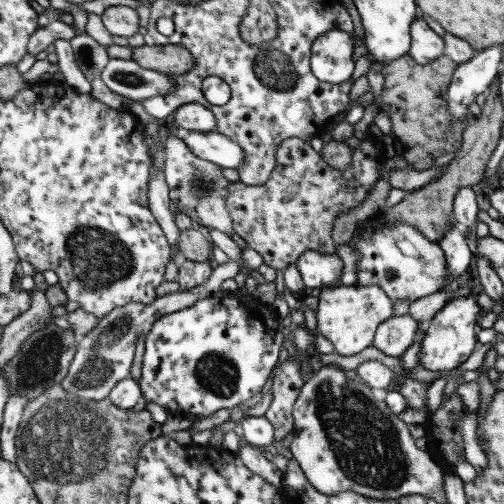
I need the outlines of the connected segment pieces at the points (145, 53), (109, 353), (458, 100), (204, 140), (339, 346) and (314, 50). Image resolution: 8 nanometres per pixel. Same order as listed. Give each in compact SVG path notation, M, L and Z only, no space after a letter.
M179 45L129 46L131 58L139 66L155 70L164 75L185 74L193 68L193 55L187 48Z
M249 248L241 249L242 264L237 265L229 258L227 263L218 265L212 270L207 281L197 284L186 291L175 291L161 297L155 297L151 303L141 303L139 301L123 304L115 307L105 316L98 319L97 324L87 334L77 339L76 349L71 362L69 363L66 376L61 378L59 386L63 391L71 393L76 398L87 401L100 401L108 398L109 391L119 380L129 377L129 370L133 364L133 350L135 350L135 340L138 336L145 336L149 332L153 322L159 320L159 316L177 312L181 308L187 308L195 304L197 300L203 300L212 292L219 289L220 282L231 279L238 274L238 268L250 268L255 271L263 263L263 257L257 251Z
M499 45L477 51L467 62L456 64L447 86L447 111L455 121L466 118L468 105L477 94L487 90L499 72L501 49Z
M177 129L177 136L195 156L221 169L237 171L244 164L244 152L229 138L217 132L197 133Z
M376 285L323 287L313 292L318 303L315 310L317 332L331 342L339 356L353 356L372 344L377 325L391 317L392 300Z
M329 32L311 42L309 66L321 82L345 82L353 73L352 53L356 36L353 33Z

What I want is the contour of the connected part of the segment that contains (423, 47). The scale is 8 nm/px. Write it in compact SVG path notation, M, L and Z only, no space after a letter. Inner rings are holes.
M415 18L409 25L410 47L408 55L417 63L425 64L444 54L444 42L421 18Z

